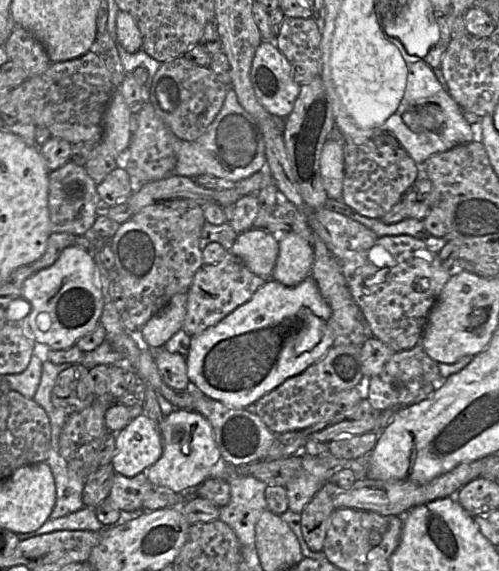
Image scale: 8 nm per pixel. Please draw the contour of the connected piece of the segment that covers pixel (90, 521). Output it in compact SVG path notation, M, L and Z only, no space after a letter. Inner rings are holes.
M82 508L76 512L57 519L48 519L39 529L23 534L17 534L20 541L52 533L55 531L101 531L104 525L98 520L94 508Z

